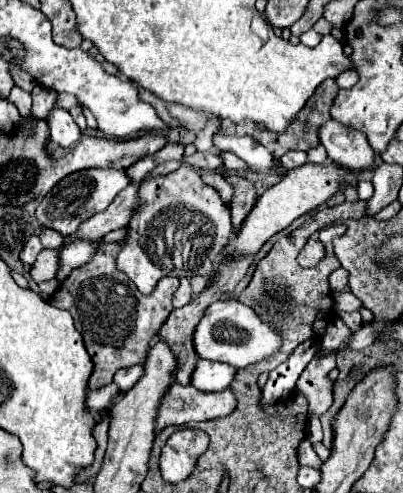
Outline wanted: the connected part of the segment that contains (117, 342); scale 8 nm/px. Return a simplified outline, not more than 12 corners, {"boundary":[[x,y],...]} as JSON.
{"boundary":[[101,244],[49,299],[73,315],[89,389],[145,361],[179,279],[151,295]]}

